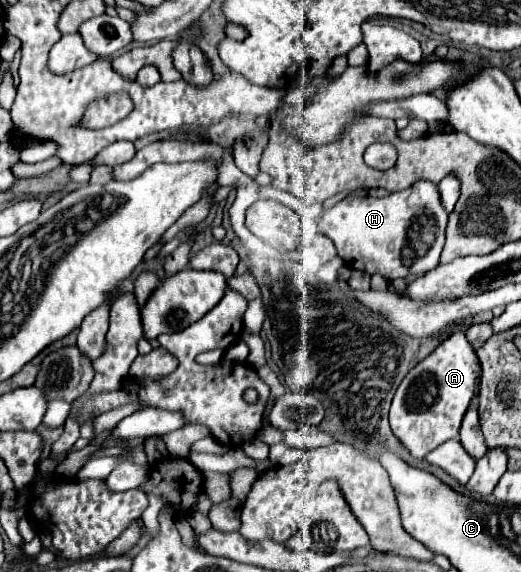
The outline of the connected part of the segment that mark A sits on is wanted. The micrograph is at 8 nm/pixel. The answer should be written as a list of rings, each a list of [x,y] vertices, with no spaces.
[[[453,332],[429,358],[419,362],[405,376],[395,392],[389,410],[389,422],[393,434],[401,440],[413,458],[423,458],[427,452],[459,434],[461,418],[473,398],[479,370],[479,360],[465,334]]]

